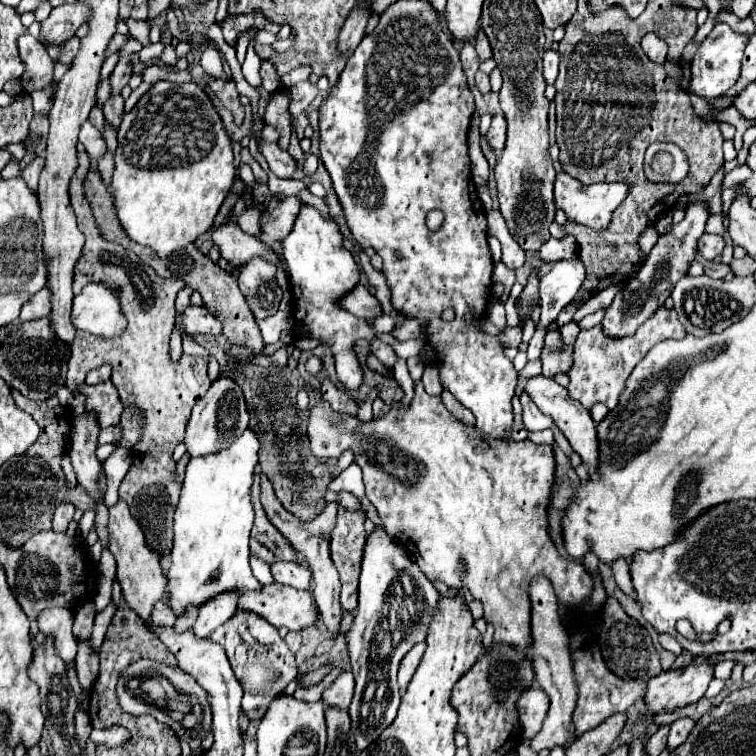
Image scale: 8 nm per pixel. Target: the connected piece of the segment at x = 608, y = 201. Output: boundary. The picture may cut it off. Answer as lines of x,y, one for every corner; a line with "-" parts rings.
559,173
555,181
555,205
563,209
567,219
591,229
609,229
609,221
613,211
621,204
627,195
627,185
623,183
595,183
595,185
581,185
581,181
569,177
567,173

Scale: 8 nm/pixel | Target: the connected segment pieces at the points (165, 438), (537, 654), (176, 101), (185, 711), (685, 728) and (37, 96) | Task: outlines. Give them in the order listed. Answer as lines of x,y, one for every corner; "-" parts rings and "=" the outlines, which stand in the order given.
79,143
79,167
69,185
71,203
73,197
83,197
75,205
75,215
79,221
79,229
85,233
87,241
81,253
79,263
75,265
75,283
73,291
79,293
89,281
103,281
111,287
121,289
121,307
127,315
127,329
119,337
105,338
82,330
71,345
67,387
73,395
77,395
77,385
85,379
85,375
109,363
112,367
111,380
117,387
121,400
125,405
135,405
145,411
145,429
139,443
133,447
133,465
119,487
119,497
129,505
131,515
139,521
147,545
161,557
165,551
173,549
173,515
177,507
177,497
181,493
181,483
175,477
177,463
173,459
173,449
183,441
185,425
191,415
197,399
205,395
211,385
207,377
207,361
201,357
181,355
179,361
173,361
169,355
169,335
175,327
175,295
185,283
177,279
163,279
155,273
153,267
145,265
141,259
133,263
127,251
121,245
105,241
101,231
97,229
97,221
93,221
93,211
89,209
89,201
85,201
83,181
89,173
89,155
85,147
=
537,577
531,587
531,633
533,633
533,645
531,645
531,659
533,659
533,669
539,687
549,695
551,705
547,711
547,717
543,721
543,729
537,737
531,739
531,749
541,751
541,749
551,749
555,745
567,745
573,741
573,725
571,725
571,713
575,709
577,701
577,685
573,679
573,663
569,657
569,635
565,627
561,625
559,613
557,613
557,597
553,593
553,587
547,577
=
195,81
155,83
139,99
139,103
129,113
125,113
117,141
119,147
115,153
111,195
115,197
117,217
133,241
155,249
159,257
167,257
171,251
193,243
199,235
211,229
221,203
233,185
237,169
233,163
231,139
217,109
201,85
=
141,659
129,665
117,683
117,695
125,713
131,713
131,715
147,713
155,717
159,723
169,725
195,751
199,749
199,743
207,737
213,723
213,711
211,711
209,695
205,693
205,689
201,689
197,681
193,681
193,677
189,677
181,669
165,667
163,663
=
681,717
681,719
677,719
677,721
671,725
667,747
669,747
669,749
675,749
675,747
679,747
681,743
685,743
689,731
693,729
693,725
695,725
695,721
693,721
691,717
=
49,87
43,89
43,91
33,91
33,93
31,93
31,99
33,99
33,109
35,109
35,111
47,111
47,113
49,113
51,103
53,103

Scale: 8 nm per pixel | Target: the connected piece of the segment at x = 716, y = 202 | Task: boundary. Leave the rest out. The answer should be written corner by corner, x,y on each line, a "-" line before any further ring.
721,167
721,169
713,175
713,181
711,181
703,191
691,195
691,201
695,201
695,199
705,201
705,203
709,205
709,213
711,213
711,215
713,215
713,213
721,213
721,209
723,209
723,199
721,199
721,183
723,183
723,177
725,177
725,169

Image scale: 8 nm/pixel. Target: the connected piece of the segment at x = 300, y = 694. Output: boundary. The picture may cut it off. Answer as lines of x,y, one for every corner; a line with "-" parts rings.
335,668
329,675
325,676
319,683
309,688
299,687
293,696
301,701
315,702
321,698
323,691
341,674
342,670

